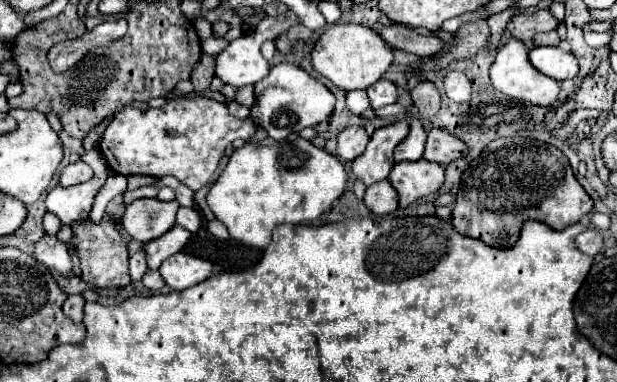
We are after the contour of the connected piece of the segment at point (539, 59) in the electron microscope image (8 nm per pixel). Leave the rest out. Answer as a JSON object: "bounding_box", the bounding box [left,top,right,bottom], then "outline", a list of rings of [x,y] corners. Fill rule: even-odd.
{"bounding_box":[529,46,579,82],"outline":[[[557,46],[557,48],[533,48],[529,58],[531,58],[531,64],[539,72],[543,72],[559,82],[575,78],[579,74],[577,58],[573,56],[571,50],[565,50],[561,46]]]}

